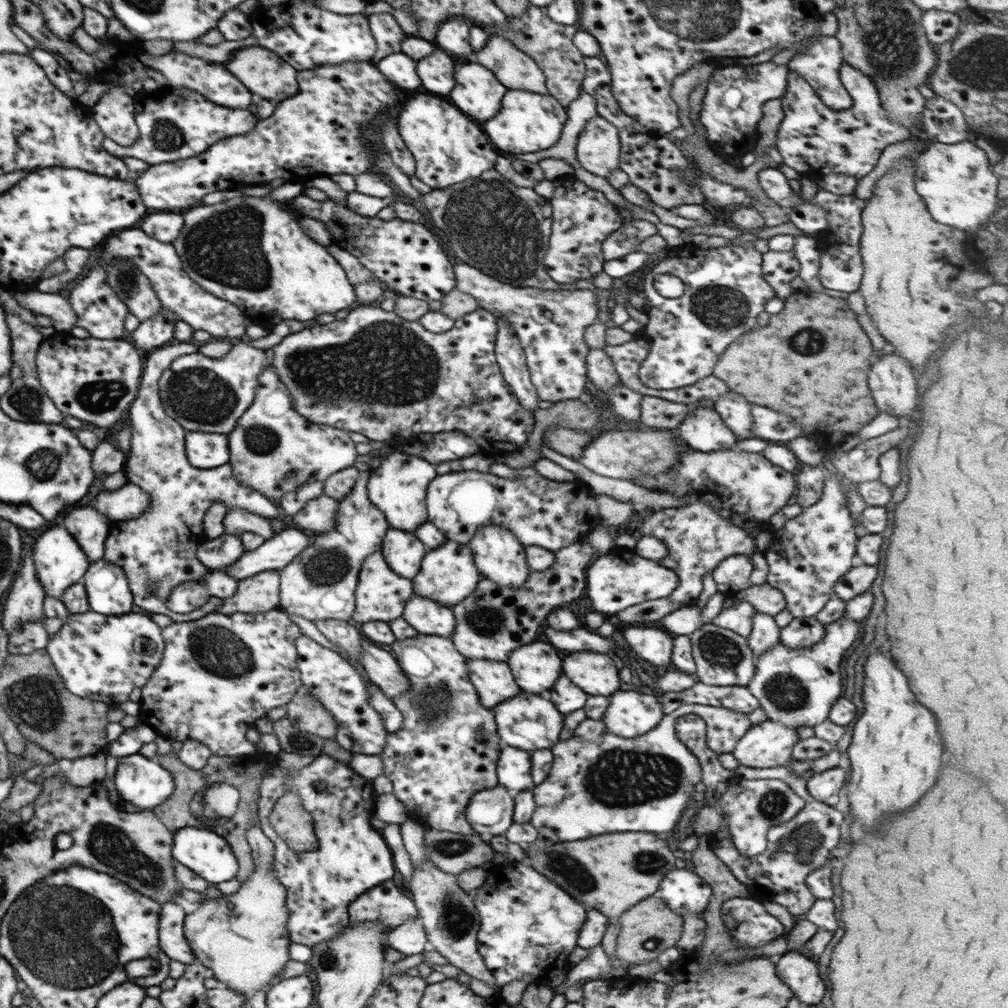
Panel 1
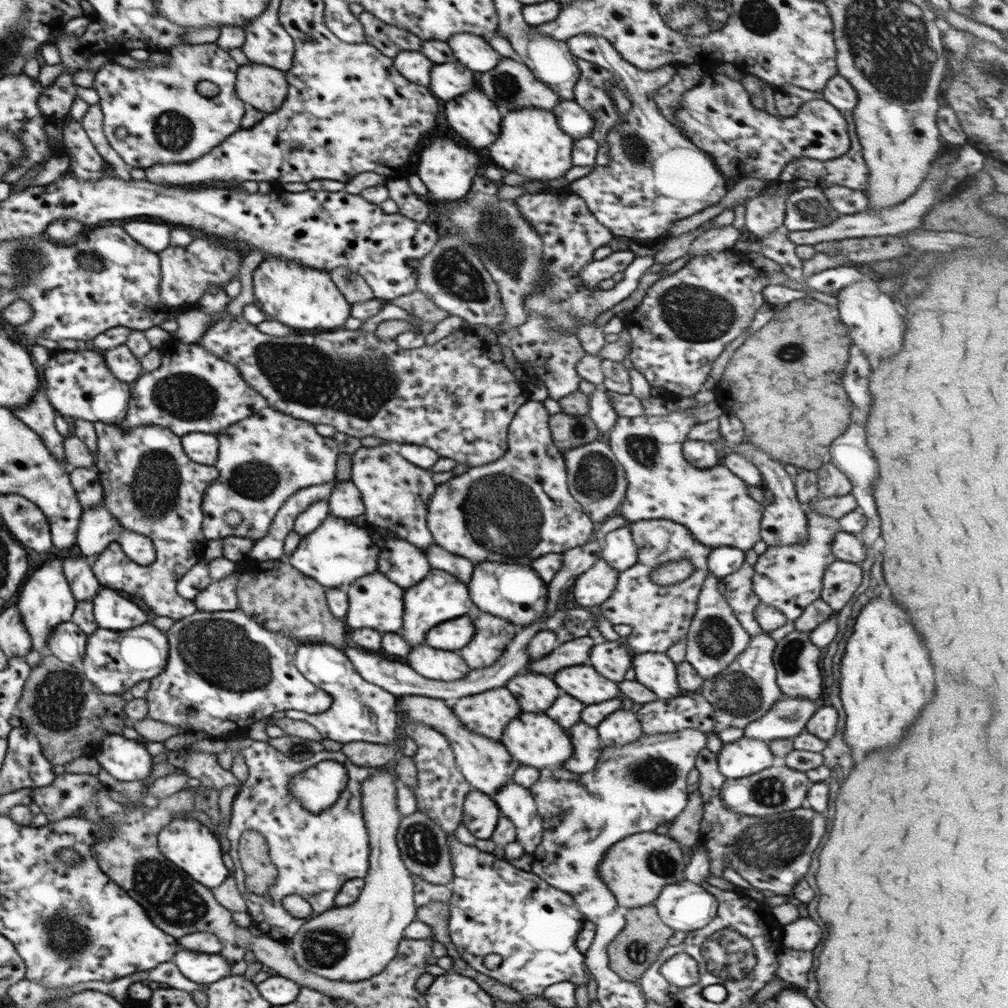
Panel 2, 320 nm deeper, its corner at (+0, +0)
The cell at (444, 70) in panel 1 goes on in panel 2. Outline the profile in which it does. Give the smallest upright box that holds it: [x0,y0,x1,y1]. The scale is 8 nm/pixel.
[429,62,475,100]

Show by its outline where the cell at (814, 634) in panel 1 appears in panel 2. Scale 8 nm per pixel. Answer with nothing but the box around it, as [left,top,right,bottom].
[772,630,822,701]

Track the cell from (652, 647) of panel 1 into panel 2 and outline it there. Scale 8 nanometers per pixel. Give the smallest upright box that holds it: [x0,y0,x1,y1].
[631,652,681,700]

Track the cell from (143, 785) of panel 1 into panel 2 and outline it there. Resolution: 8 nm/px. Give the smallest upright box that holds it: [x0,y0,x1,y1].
[93,733,151,782]

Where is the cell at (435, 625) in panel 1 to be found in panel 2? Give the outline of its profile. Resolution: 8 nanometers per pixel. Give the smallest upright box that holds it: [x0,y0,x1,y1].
[424,615,475,652]

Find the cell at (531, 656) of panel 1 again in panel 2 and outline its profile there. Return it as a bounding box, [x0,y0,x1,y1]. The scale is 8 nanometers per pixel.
[505,670,559,713]

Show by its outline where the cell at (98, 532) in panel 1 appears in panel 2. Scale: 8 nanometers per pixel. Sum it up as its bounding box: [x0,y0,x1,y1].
[62,549,100,601]

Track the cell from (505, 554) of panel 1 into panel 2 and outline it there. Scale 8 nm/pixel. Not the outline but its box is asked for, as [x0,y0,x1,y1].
[467,562,547,628]

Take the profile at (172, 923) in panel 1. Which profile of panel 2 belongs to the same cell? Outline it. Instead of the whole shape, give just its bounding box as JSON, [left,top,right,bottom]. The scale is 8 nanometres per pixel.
[173,948,230,985]

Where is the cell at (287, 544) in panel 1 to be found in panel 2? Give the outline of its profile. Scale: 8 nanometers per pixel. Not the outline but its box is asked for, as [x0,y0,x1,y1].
[285,514,379,589]

